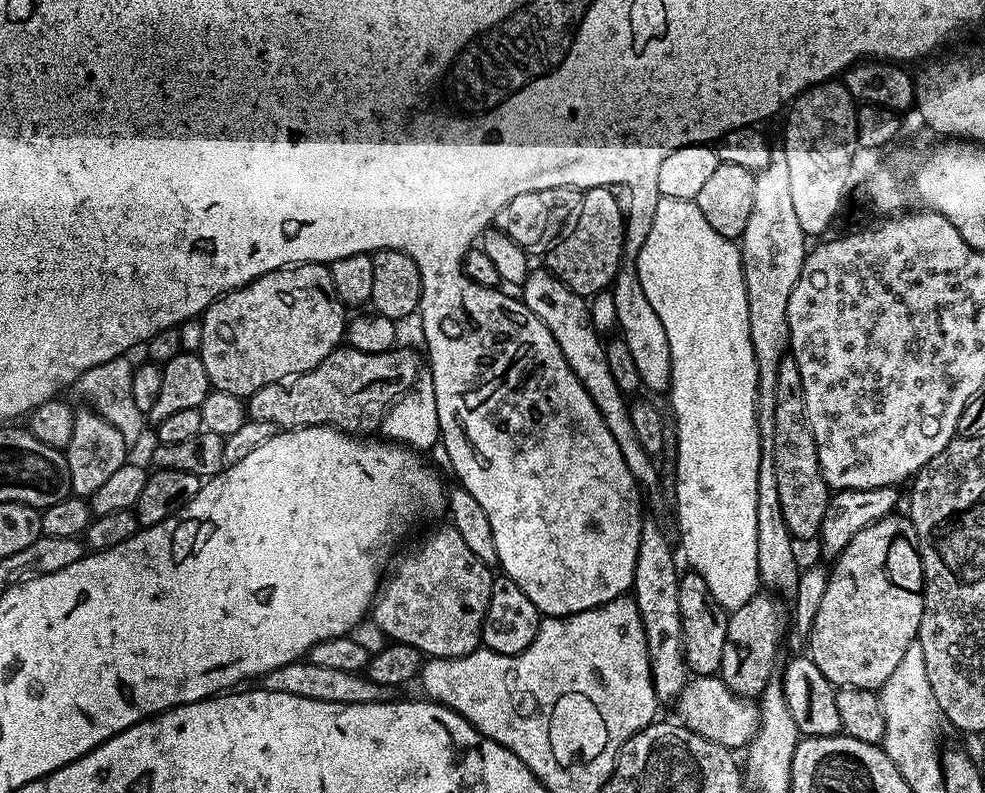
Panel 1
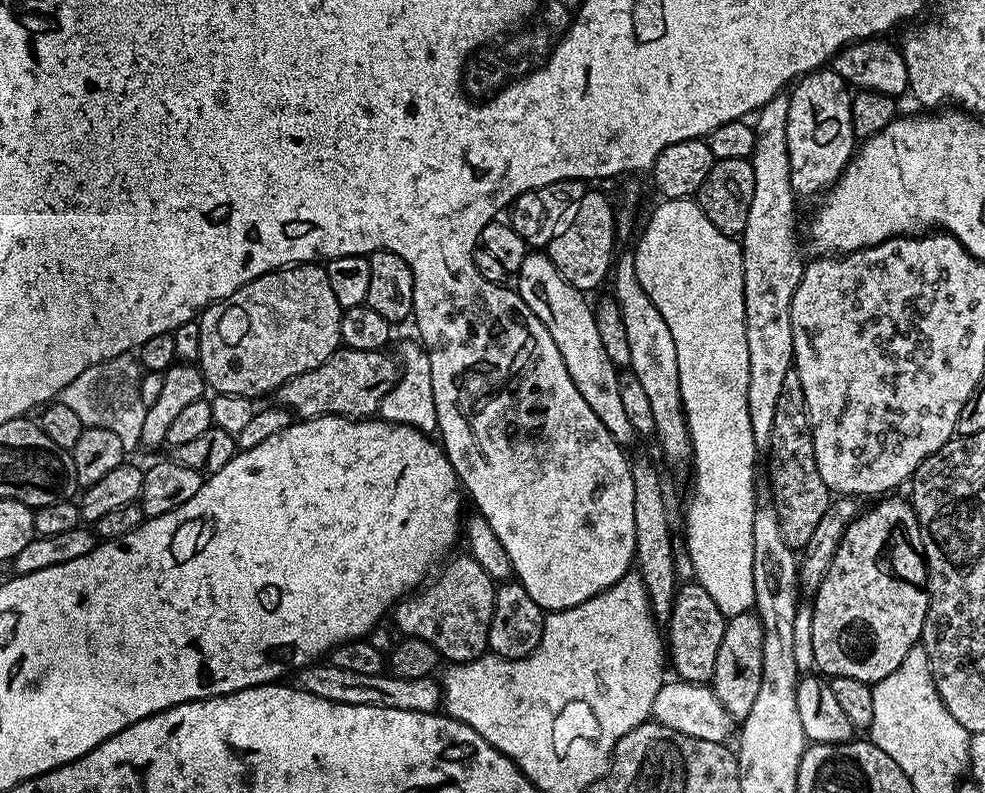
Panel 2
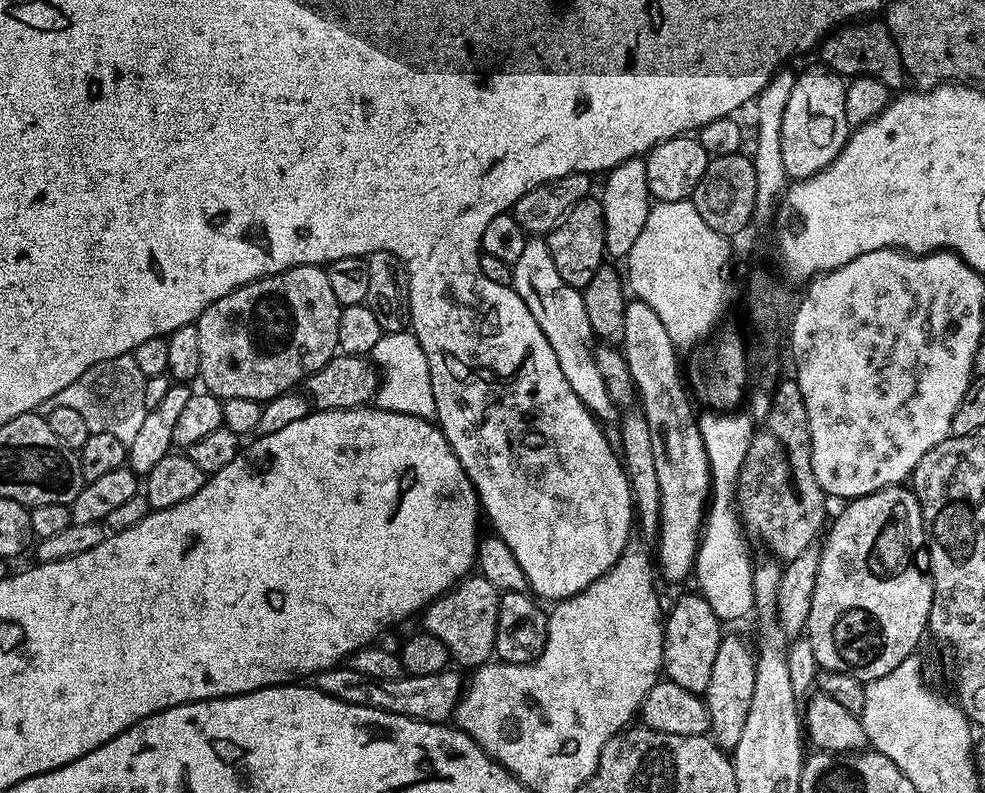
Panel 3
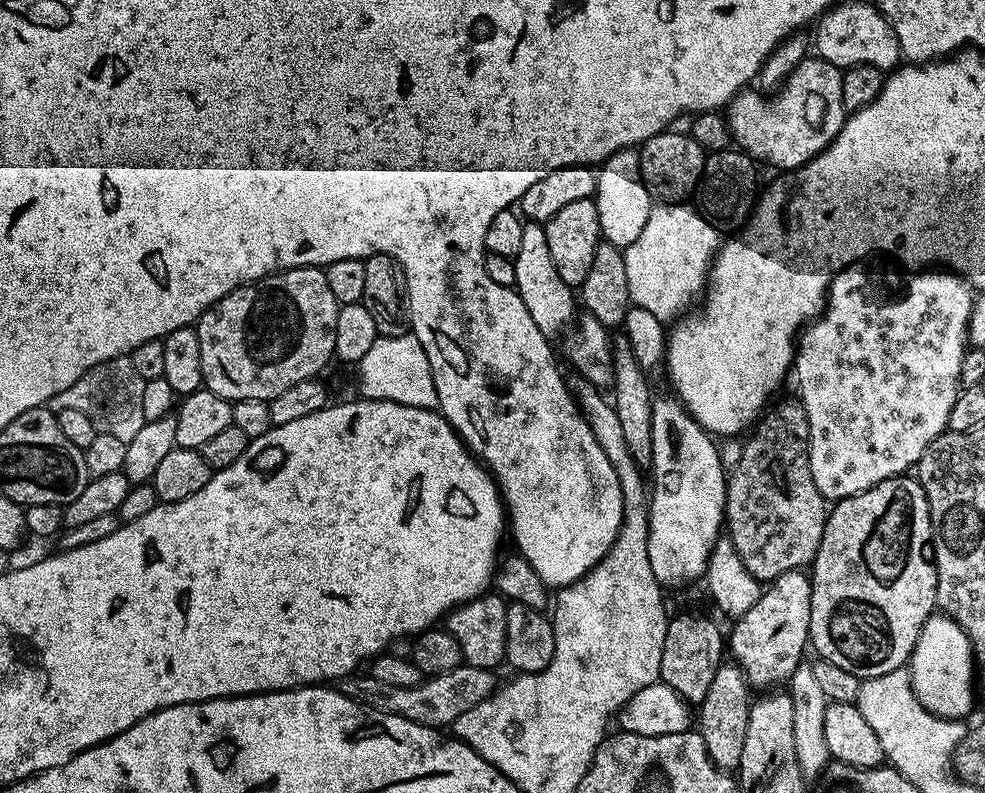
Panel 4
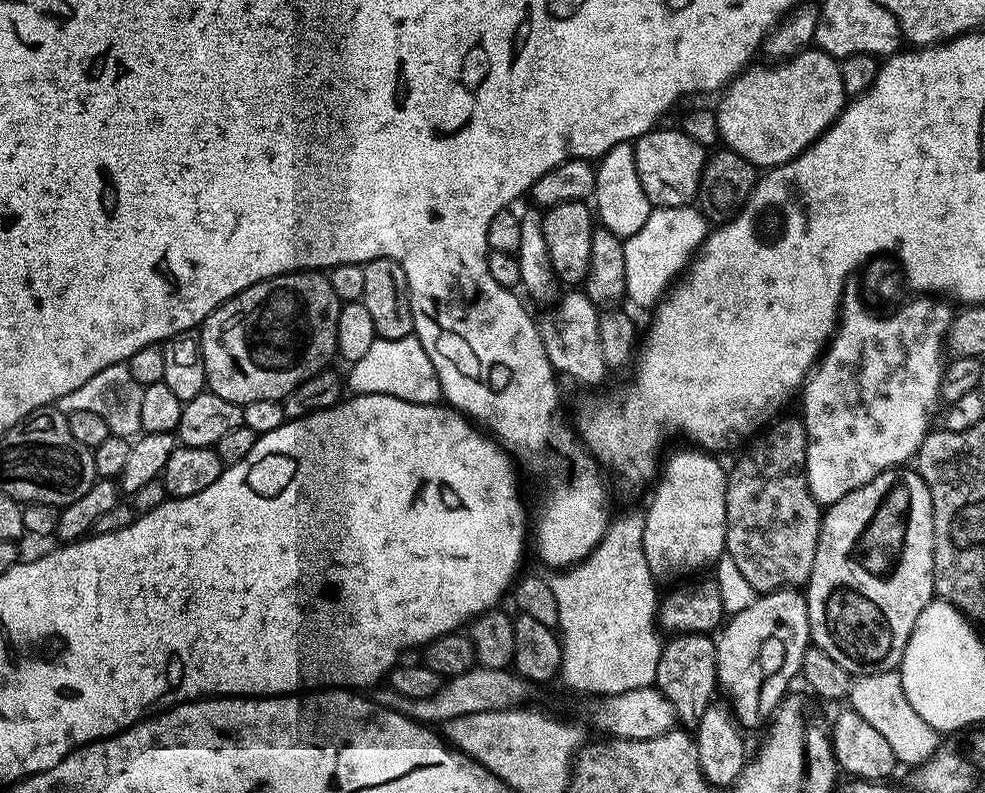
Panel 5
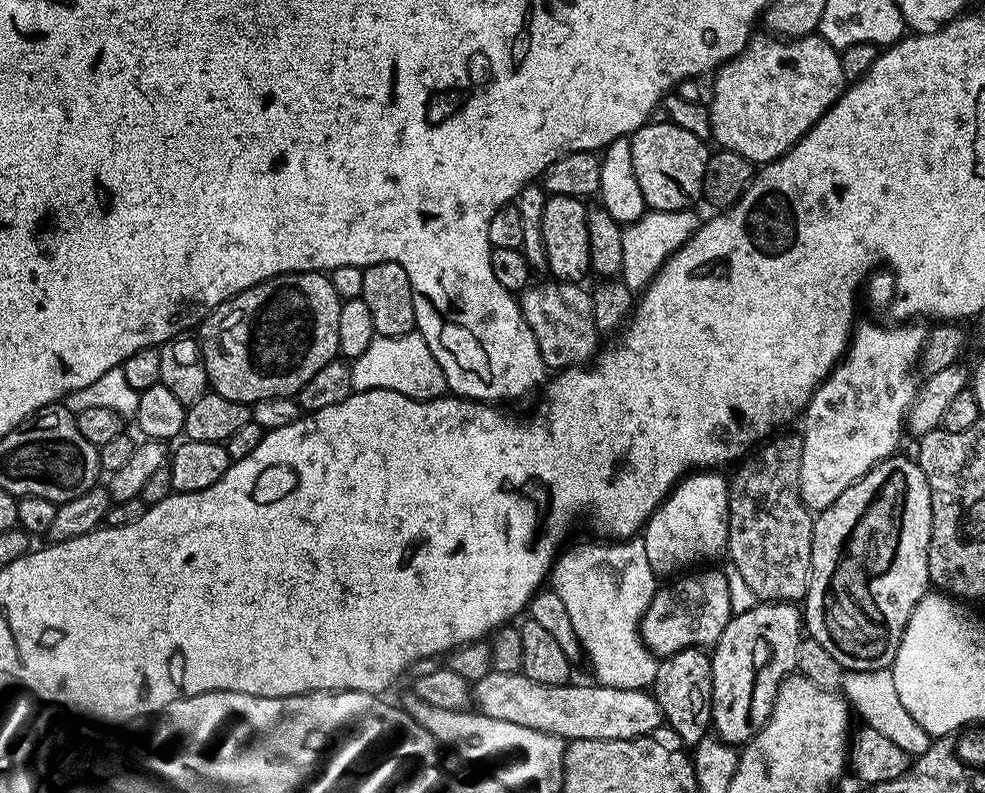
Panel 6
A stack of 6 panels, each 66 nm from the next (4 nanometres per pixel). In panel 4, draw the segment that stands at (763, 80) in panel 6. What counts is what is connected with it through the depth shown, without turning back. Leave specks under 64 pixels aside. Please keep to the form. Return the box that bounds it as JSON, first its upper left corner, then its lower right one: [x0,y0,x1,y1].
[726,58,846,170]

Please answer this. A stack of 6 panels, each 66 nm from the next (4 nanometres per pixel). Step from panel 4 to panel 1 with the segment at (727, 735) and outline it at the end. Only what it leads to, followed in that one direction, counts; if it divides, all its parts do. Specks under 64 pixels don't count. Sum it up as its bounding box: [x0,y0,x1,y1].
[718,594,784,697]

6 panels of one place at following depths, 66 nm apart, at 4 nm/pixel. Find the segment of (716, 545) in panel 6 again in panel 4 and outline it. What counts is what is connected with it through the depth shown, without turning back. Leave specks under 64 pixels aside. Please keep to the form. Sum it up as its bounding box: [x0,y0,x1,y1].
[647,394,727,589]

